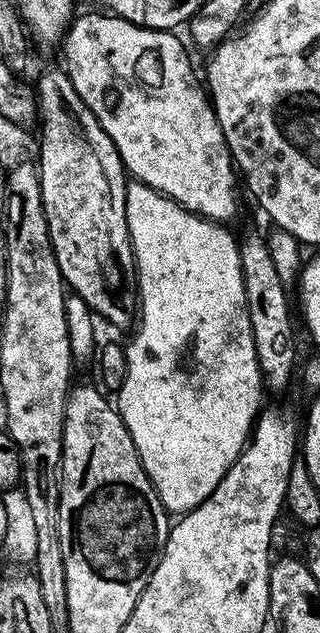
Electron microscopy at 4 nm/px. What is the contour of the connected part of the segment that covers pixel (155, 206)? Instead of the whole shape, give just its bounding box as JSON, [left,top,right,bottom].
[117,179,265,515]

